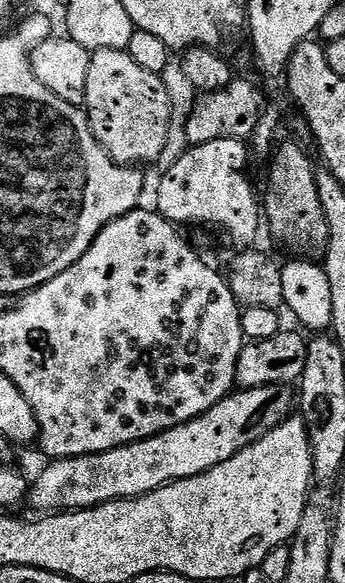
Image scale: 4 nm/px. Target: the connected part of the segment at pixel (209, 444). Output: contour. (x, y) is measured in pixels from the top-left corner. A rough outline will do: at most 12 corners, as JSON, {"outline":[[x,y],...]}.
{"outline":[[286,384],[114,450],[53,459],[44,514],[206,474],[293,415]]}

